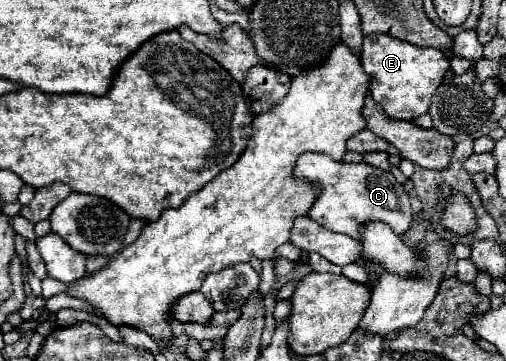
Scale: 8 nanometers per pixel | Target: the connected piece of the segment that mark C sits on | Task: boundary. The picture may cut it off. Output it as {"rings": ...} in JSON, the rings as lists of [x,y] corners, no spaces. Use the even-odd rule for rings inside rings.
{"rings":[[[301,155],[295,167],[295,175],[305,181],[317,181],[323,185],[321,197],[311,207],[309,217],[321,223],[323,227],[349,235],[353,239],[361,239],[361,229],[371,221],[381,221],[389,225],[397,235],[403,235],[411,221],[411,205],[409,195],[403,185],[387,171],[381,171],[367,163],[337,163],[329,159],[329,155]]]}

